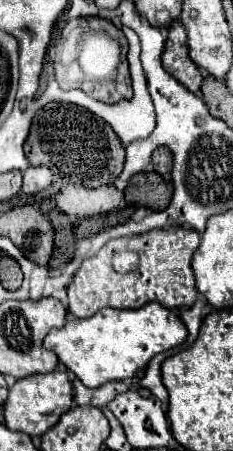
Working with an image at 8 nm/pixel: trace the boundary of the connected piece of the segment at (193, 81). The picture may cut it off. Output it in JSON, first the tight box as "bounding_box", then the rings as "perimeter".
{"bounding_box":[161,23,203,93],"perimeter":[[[173,23],[169,27],[169,35],[167,35],[167,43],[161,59],[163,59],[163,69],[167,73],[171,73],[189,91],[193,93],[199,91],[203,75],[187,53],[187,35],[181,23]]]}

